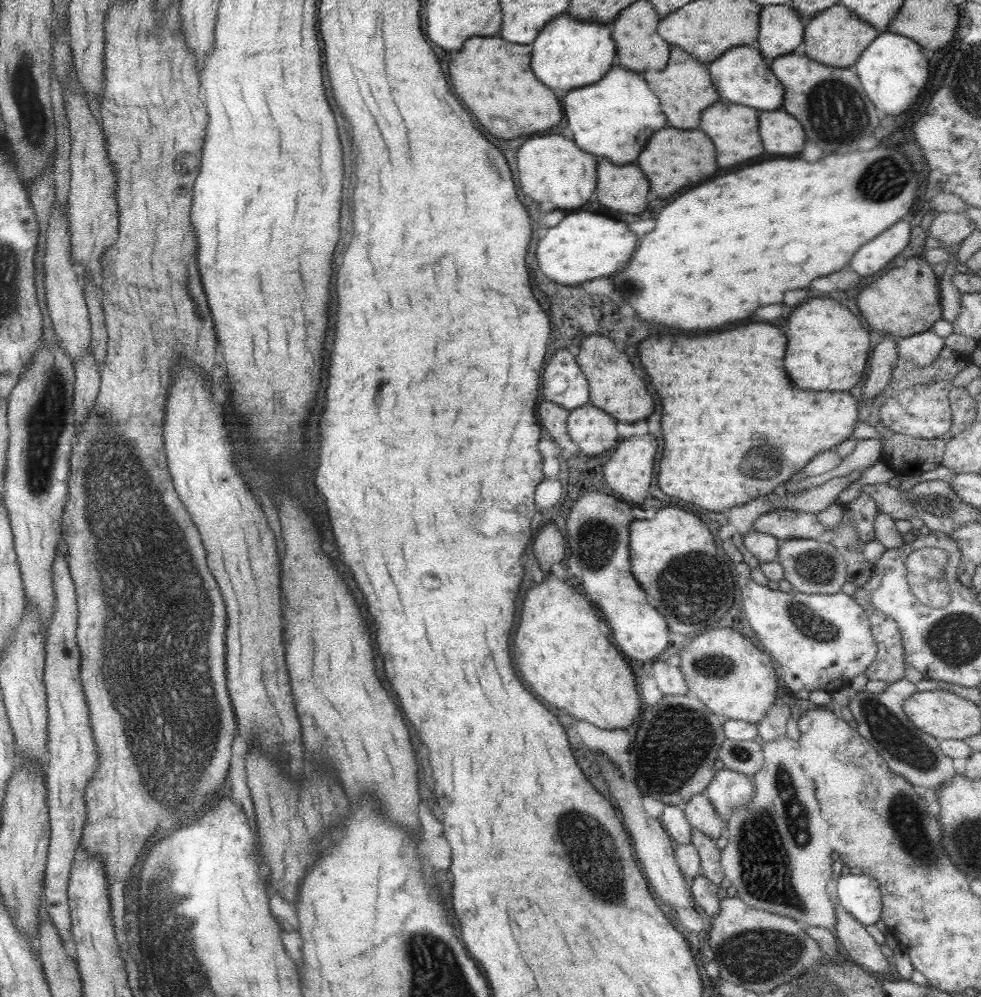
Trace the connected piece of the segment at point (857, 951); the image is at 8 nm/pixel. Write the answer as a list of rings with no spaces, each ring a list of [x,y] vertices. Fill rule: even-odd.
[[[833,893],[832,899],[836,911],[835,937],[842,953],[878,976],[894,979],[890,973],[890,964],[880,951],[880,944],[859,920],[851,916]]]

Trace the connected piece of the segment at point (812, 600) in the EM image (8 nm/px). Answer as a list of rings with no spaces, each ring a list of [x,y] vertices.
[[[751,579],[741,583],[744,613],[744,624],[752,626],[760,644],[766,652],[777,661],[781,679],[791,692],[807,690],[825,690],[828,693],[848,687],[854,677],[862,676],[874,662],[878,654],[878,644],[872,636],[869,617],[858,604],[853,595],[843,591],[836,594],[804,594],[802,592],[782,592],[768,586],[760,586]]]

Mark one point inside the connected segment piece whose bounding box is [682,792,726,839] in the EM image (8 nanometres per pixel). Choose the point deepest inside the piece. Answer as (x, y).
(700, 812)

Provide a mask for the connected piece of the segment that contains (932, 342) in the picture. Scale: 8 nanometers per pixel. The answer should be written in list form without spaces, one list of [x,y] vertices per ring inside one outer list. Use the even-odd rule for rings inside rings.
[[[932,328],[897,340],[897,351],[904,358],[918,367],[929,365],[945,347],[945,338]]]

